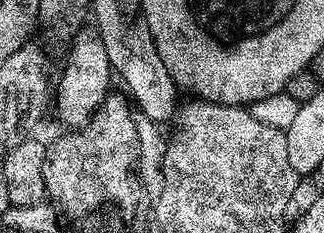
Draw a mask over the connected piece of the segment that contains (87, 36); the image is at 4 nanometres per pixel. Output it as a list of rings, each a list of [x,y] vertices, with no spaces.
[[[80,27],[75,30],[75,33],[77,32],[76,38],[73,39],[72,46],[68,49],[68,58],[64,61],[64,70],[60,73],[60,82],[57,85],[55,82],[54,85],[54,113],[56,109],[57,119],[62,124],[68,125],[64,127],[72,131],[79,129],[80,126],[86,124],[92,118],[110,91],[108,84],[114,81],[112,64],[110,63],[110,59],[106,59],[106,47],[102,47],[100,34],[96,32],[95,28],[84,28]]]

